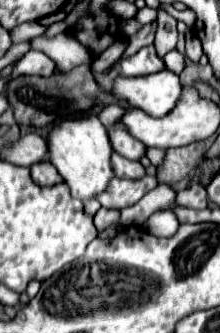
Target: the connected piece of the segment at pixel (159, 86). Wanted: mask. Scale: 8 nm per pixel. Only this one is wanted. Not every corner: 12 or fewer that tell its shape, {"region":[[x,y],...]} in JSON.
{"region":[[170,70],[120,76],[112,92],[152,116],[166,116],[182,96]]}

